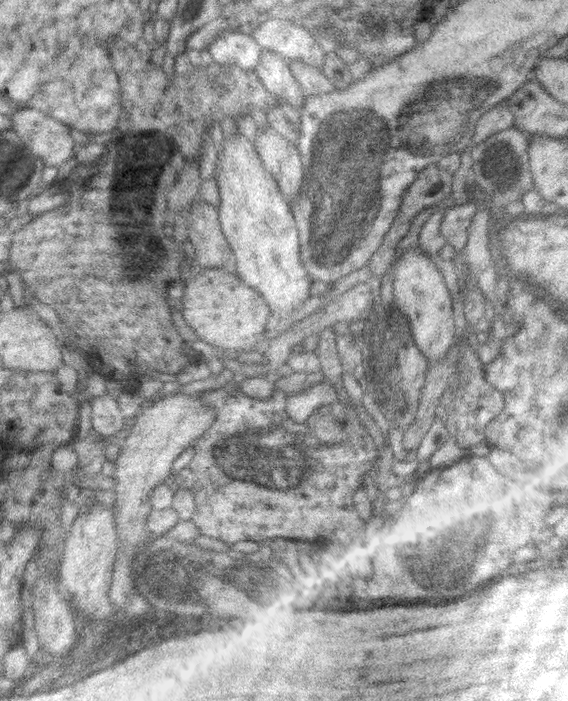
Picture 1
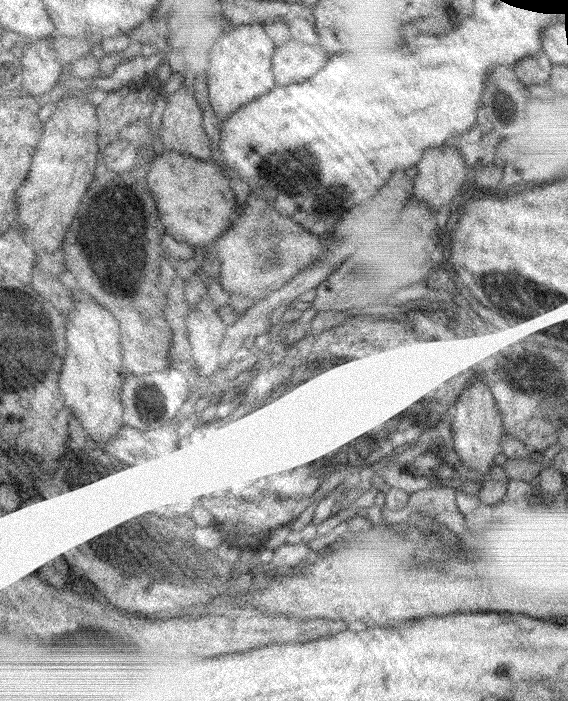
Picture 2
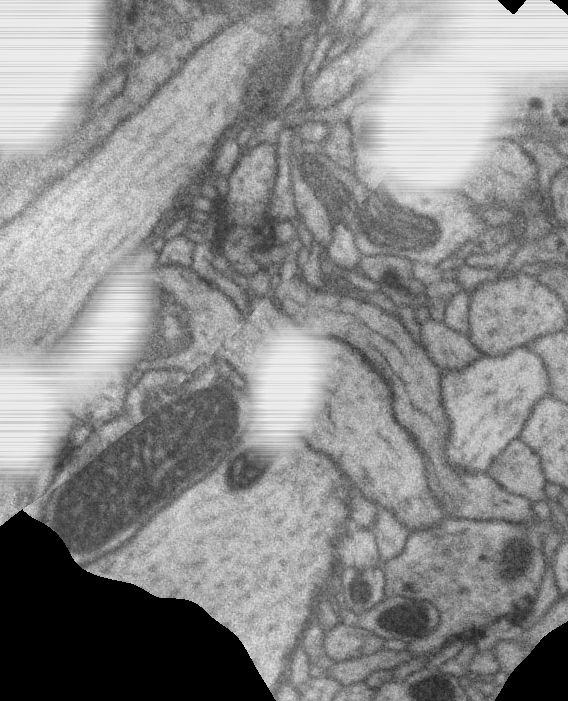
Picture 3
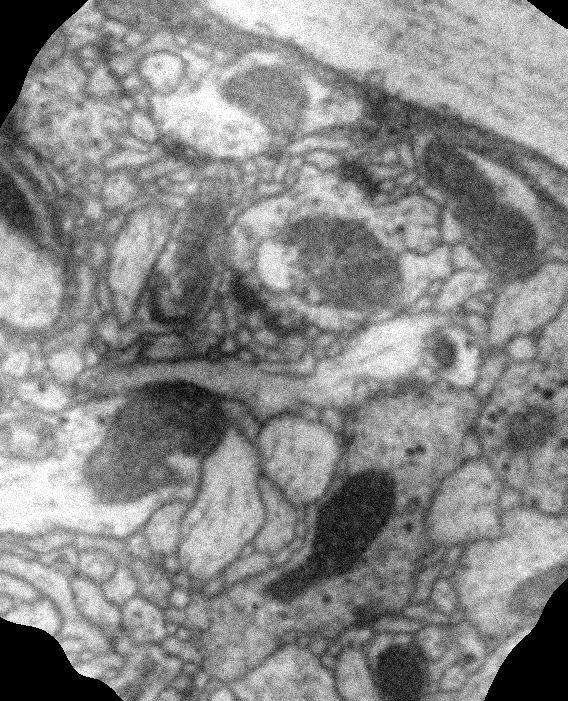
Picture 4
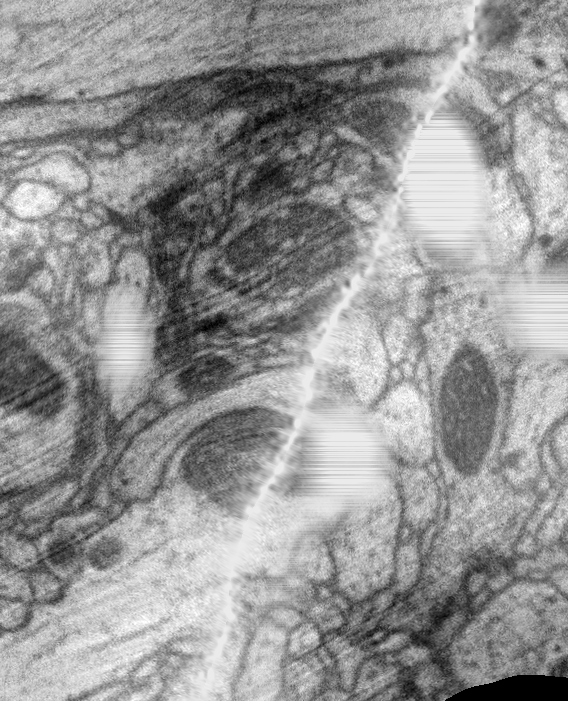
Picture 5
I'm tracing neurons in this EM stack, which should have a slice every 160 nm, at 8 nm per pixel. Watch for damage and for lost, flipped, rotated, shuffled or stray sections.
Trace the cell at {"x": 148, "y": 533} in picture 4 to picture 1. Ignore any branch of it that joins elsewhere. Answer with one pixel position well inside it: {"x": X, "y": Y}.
{"x": 285, "y": 161}

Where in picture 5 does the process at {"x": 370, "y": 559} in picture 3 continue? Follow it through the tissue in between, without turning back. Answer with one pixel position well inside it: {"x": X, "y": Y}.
{"x": 335, "y": 370}

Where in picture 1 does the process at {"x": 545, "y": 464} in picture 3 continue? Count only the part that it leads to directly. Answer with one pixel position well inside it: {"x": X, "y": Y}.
{"x": 268, "y": 245}

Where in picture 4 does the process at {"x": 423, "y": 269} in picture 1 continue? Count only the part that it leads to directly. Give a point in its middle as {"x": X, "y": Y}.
{"x": 133, "y": 254}

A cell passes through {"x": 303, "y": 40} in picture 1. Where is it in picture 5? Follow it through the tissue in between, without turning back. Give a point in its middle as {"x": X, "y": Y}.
{"x": 299, "y": 680}

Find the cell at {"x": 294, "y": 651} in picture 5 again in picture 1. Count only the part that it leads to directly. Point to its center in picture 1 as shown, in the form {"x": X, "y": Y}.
{"x": 274, "y": 70}

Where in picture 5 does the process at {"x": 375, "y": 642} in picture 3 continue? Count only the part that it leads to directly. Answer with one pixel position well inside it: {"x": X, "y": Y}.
{"x": 17, "y": 549}

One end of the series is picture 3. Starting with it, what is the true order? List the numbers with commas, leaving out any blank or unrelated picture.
3, 2, 5, 4, 1

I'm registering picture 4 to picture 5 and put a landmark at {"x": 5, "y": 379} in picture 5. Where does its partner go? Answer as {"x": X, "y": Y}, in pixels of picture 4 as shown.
{"x": 25, "y": 231}

